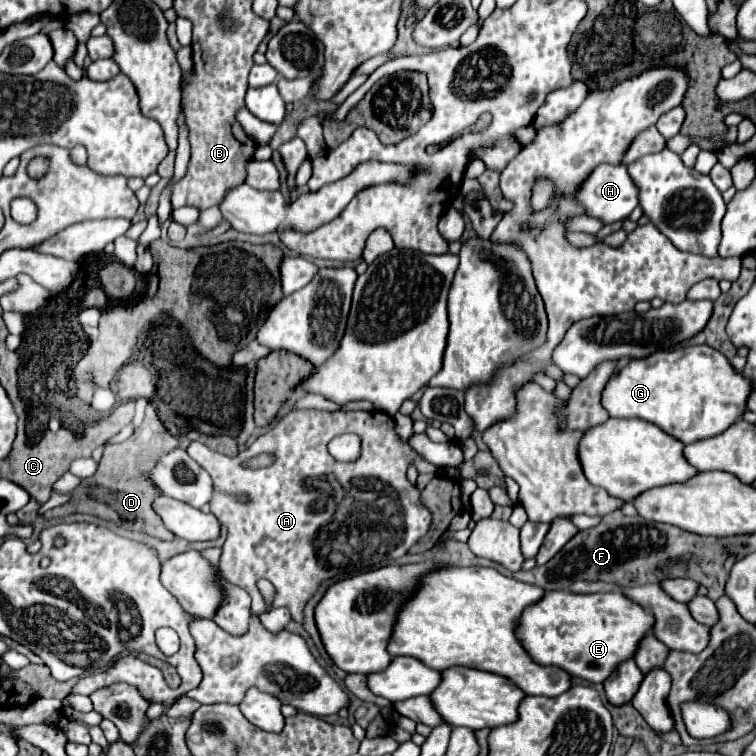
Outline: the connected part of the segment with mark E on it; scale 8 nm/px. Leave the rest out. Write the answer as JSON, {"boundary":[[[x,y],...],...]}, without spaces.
{"boundary":[[[550,591],[522,611],[516,635],[536,663],[562,667],[566,673],[590,683],[604,683],[616,665],[634,657],[638,641],[652,631],[652,625],[654,617],[622,593],[578,595]]]}

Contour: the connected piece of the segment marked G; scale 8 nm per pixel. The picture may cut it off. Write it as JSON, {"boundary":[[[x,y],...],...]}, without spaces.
{"boundary":[[[688,345],[674,351],[652,353],[650,357],[642,357],[642,361],[628,361],[628,365],[624,365],[614,377],[610,377],[608,385],[604,387],[602,407],[610,413],[610,417],[638,417],[648,423],[654,423],[656,427],[664,429],[664,433],[688,445],[700,439],[720,435],[732,423],[736,423],[746,411],[748,395],[750,381],[736,373],[722,353],[718,353],[710,345]]]}

